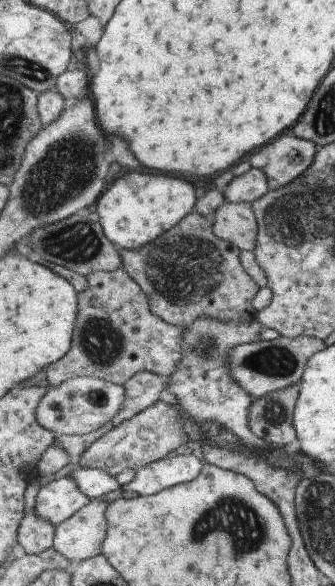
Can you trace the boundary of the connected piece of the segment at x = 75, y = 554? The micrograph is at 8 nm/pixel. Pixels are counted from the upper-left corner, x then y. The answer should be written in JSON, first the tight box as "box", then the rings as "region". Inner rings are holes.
{"box":[54,498,108,564],"region":[[[95,498],[71,518],[56,526],[54,547],[74,564],[103,555],[108,536],[105,499]]]}

